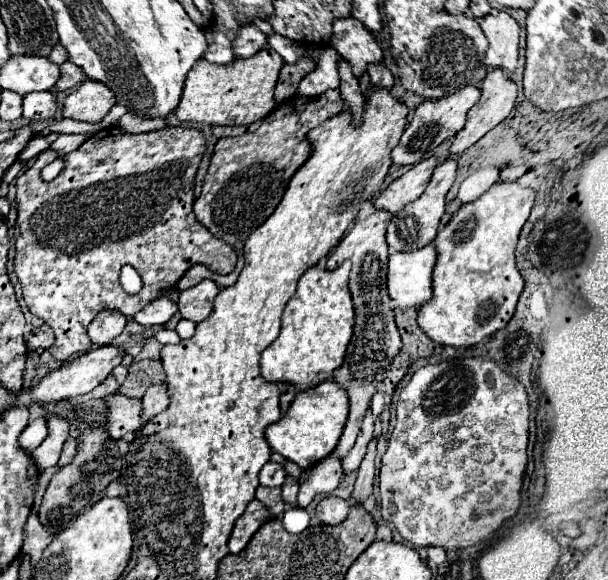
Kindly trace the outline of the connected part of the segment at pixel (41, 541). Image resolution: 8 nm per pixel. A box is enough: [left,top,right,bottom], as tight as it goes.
[22,512,54,564]

